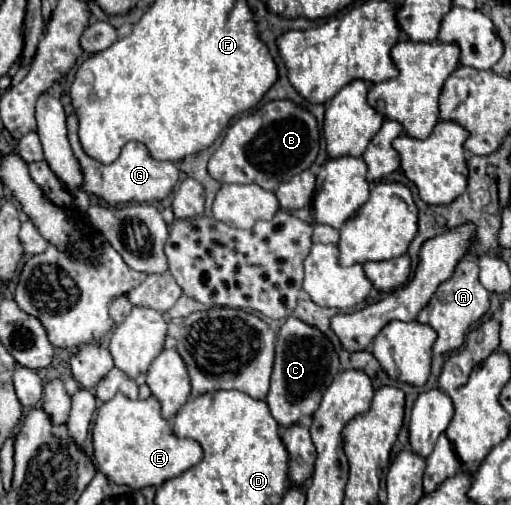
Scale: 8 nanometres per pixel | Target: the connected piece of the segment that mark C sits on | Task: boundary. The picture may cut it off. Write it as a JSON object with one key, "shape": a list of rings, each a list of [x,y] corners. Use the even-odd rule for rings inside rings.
{"shape":[[[290,316],[276,338],[276,360],[270,392],[266,398],[270,414],[274,416],[278,426],[286,428],[300,422],[302,416],[312,416],[320,406],[326,386],[330,386],[330,382],[338,374],[338,366],[338,354],[334,352],[330,340],[318,328]]]}

